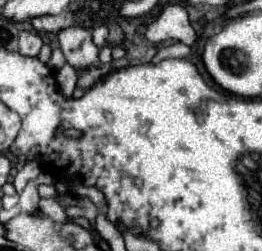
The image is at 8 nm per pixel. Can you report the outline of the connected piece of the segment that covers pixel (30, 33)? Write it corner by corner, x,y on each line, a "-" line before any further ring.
20,30
20,54
38,56
42,48
42,38
34,30

